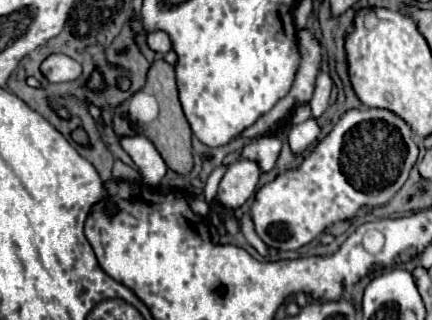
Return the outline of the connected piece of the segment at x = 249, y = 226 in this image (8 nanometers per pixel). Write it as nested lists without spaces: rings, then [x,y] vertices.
[[[245,213],[243,219],[241,219],[241,233],[243,237],[261,253],[261,255],[267,255],[267,245],[259,239],[259,235],[255,233],[255,227],[253,227],[253,221],[251,221],[251,215]]]

